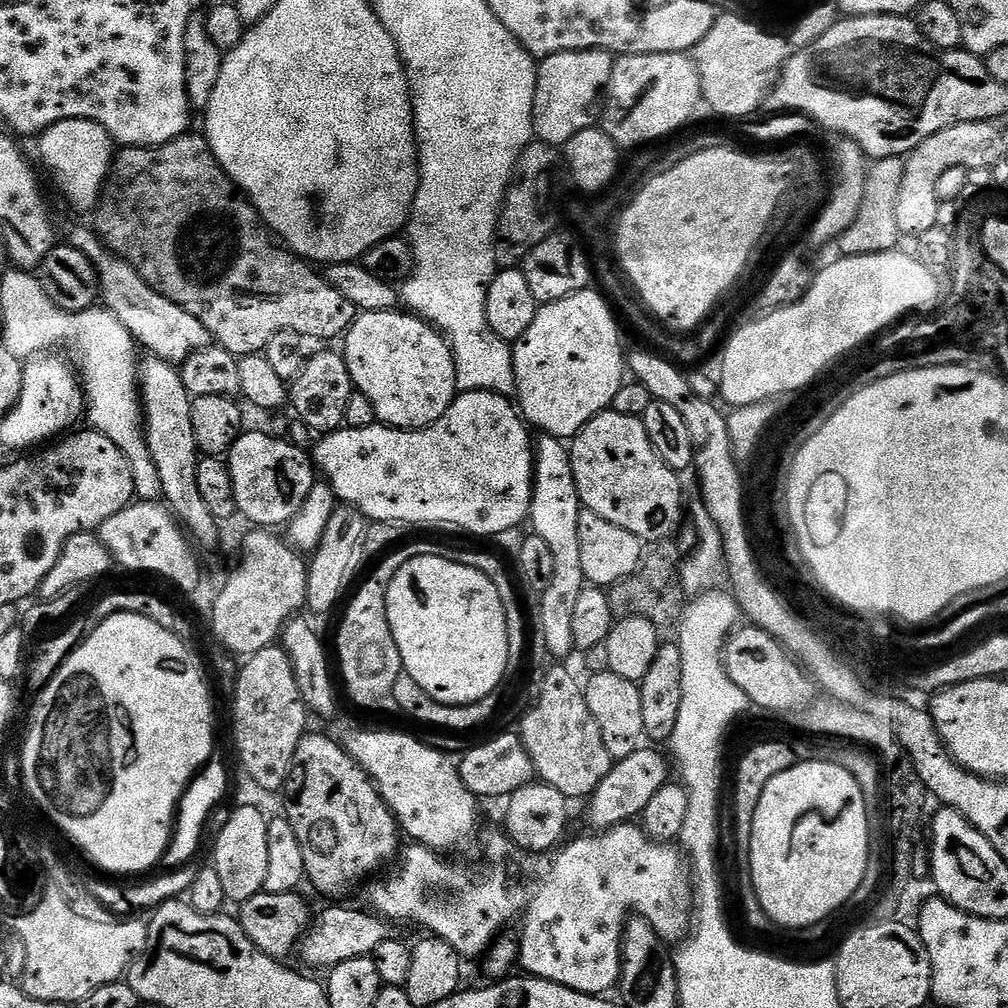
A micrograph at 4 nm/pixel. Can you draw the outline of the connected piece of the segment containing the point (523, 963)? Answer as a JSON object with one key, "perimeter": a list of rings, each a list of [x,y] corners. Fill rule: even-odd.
{"perimeter":[[[629,822],[615,830],[592,834],[596,836],[569,839],[551,858],[536,858],[533,864],[524,860],[528,859],[524,849],[510,847],[507,831],[499,831],[483,833],[484,873],[481,876],[476,876],[472,868],[455,868],[448,861],[451,859],[442,858],[441,853],[433,852],[424,844],[409,843],[399,853],[395,861],[396,869],[389,876],[381,880],[373,879],[367,885],[369,888],[364,892],[364,900],[369,904],[367,907],[393,925],[417,924],[425,928],[428,931],[425,933],[454,946],[461,958],[480,958],[497,943],[501,935],[499,932],[508,924],[508,899],[511,896],[524,896],[528,892],[524,929],[518,935],[519,967],[529,976],[553,980],[562,986],[570,986],[570,990],[591,996],[611,993],[611,988],[613,991],[620,983],[620,939],[624,936],[624,926],[631,912],[646,918],[646,922],[650,922],[650,926],[654,926],[660,935],[661,941],[680,942],[689,935],[694,920],[694,884],[690,879],[690,865],[679,847],[657,844],[645,834],[643,827]],[[532,868],[536,871],[536,877],[527,884]]]}

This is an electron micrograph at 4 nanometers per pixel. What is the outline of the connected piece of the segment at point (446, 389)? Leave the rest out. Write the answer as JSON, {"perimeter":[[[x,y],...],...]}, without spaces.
{"perimeter":[[[408,310],[360,312],[343,337],[342,355],[355,391],[370,398],[379,423],[389,428],[425,428],[456,401],[456,360],[447,340],[427,320]]]}

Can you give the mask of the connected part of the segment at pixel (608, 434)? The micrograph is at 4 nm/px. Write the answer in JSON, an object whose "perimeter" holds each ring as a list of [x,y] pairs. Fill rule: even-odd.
{"perimeter":[[[616,411],[600,412],[570,441],[580,502],[598,518],[630,530],[649,545],[656,544],[681,527],[679,475],[654,450],[643,419]]]}

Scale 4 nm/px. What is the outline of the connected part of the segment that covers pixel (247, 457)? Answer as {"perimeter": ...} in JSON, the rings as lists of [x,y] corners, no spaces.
{"perimeter":[[[241,431],[240,437],[232,443],[231,452],[226,456],[230,478],[234,482],[236,510],[252,526],[276,530],[279,529],[279,524],[289,525],[302,510],[318,476],[309,453],[303,447],[297,447],[288,438],[279,440],[278,437],[267,436],[264,432],[248,431]]]}

